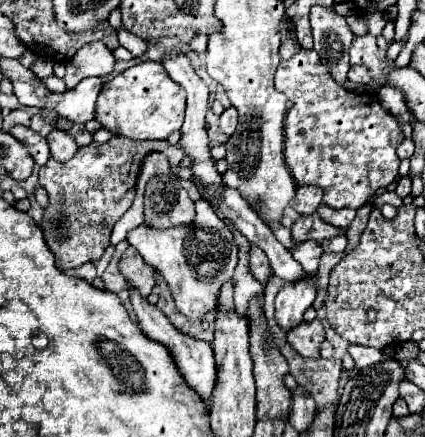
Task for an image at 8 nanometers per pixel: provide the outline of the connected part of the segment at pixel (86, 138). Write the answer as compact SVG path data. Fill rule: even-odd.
M74 124L72 128L66 130L66 134L70 134L78 146L84 146L84 144L90 144L92 142L92 134L84 130L84 124Z

